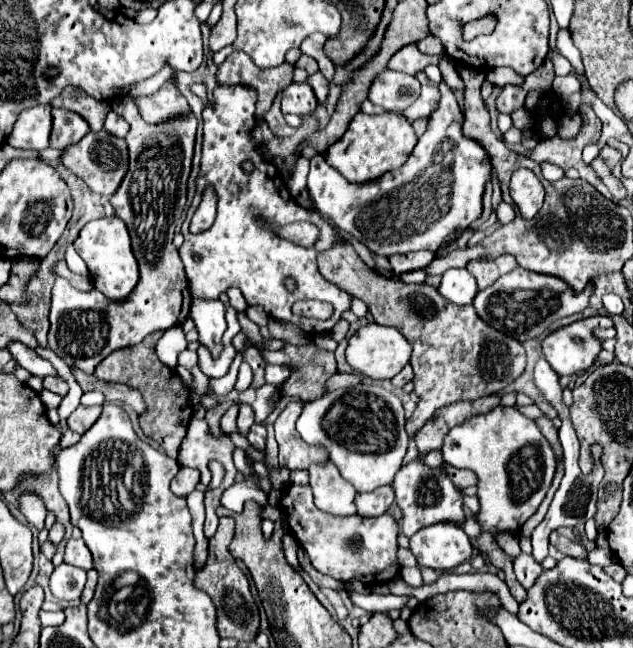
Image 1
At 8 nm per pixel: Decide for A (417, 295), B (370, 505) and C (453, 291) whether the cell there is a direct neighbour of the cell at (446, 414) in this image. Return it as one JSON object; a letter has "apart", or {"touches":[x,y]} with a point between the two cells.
{"A":{"touches":[452,403]},"B":"apart","C":"apart"}

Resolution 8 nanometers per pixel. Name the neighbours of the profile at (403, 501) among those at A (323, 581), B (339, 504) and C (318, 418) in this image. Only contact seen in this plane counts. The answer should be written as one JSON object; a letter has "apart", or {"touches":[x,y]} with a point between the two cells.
{"A":"apart","B":"apart","C":{"touches":[395,474]}}

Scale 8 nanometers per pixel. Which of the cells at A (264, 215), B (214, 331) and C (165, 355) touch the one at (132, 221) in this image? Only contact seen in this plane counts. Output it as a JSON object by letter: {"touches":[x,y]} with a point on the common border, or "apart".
{"A":{"touches":[185,272]},"B":{"touches":[189,306]},"C":{"touches":[172,327]}}

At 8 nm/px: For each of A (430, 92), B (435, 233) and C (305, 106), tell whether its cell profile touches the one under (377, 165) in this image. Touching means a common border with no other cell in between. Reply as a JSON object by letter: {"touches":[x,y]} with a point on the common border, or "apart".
{"A":{"touches":[407,117]},"B":{"touches":[370,179]},"C":"apart"}

